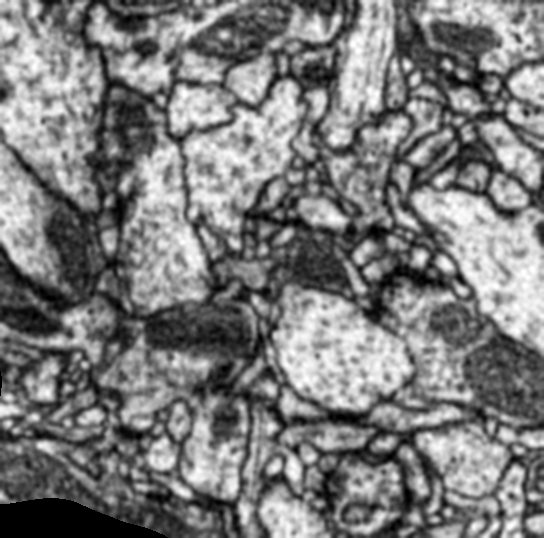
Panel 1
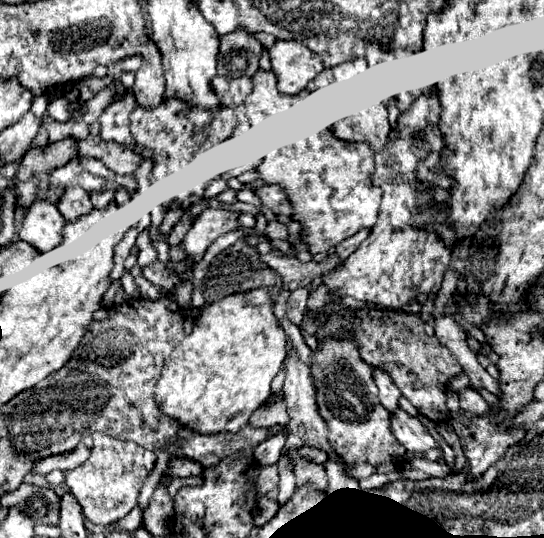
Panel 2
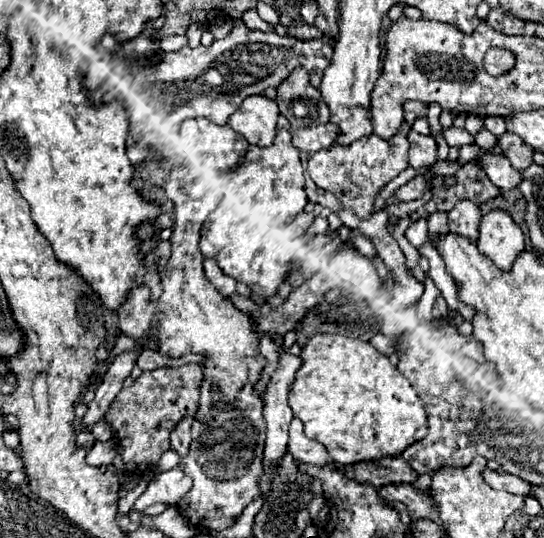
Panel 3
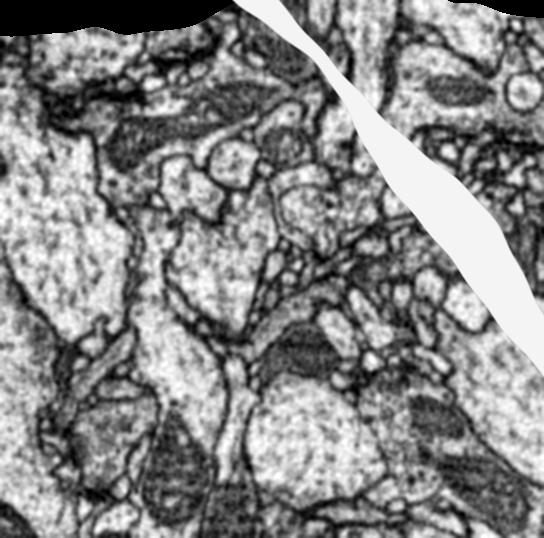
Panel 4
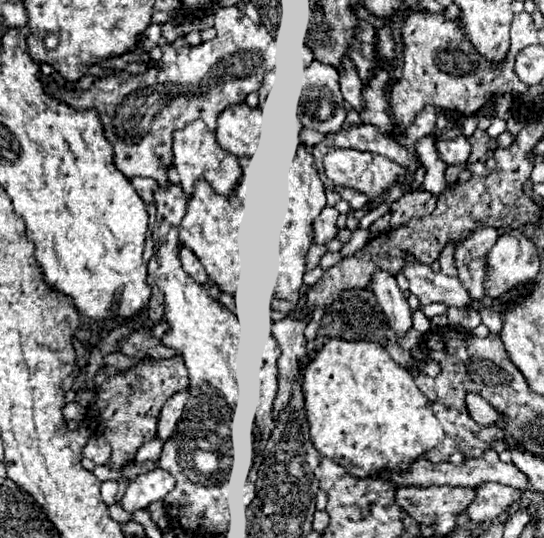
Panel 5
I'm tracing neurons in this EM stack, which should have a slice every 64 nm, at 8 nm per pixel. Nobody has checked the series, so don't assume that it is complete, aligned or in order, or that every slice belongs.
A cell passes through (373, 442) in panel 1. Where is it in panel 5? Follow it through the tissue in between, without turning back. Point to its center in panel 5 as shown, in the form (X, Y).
(439, 506)

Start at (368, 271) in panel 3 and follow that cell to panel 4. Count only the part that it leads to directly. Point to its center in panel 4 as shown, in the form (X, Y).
(338, 329)

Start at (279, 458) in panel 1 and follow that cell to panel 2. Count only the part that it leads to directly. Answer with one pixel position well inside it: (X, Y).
(309, 454)

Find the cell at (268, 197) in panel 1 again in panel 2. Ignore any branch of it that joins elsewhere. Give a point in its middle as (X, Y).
(274, 201)

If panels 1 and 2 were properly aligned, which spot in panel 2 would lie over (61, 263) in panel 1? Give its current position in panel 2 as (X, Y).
(501, 250)

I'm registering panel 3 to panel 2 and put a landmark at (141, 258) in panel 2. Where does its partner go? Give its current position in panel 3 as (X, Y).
(415, 273)

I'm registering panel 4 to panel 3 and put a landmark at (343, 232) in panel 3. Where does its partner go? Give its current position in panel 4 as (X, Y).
(313, 273)

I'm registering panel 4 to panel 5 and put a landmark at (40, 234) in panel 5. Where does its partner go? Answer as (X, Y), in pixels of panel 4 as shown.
(18, 260)

